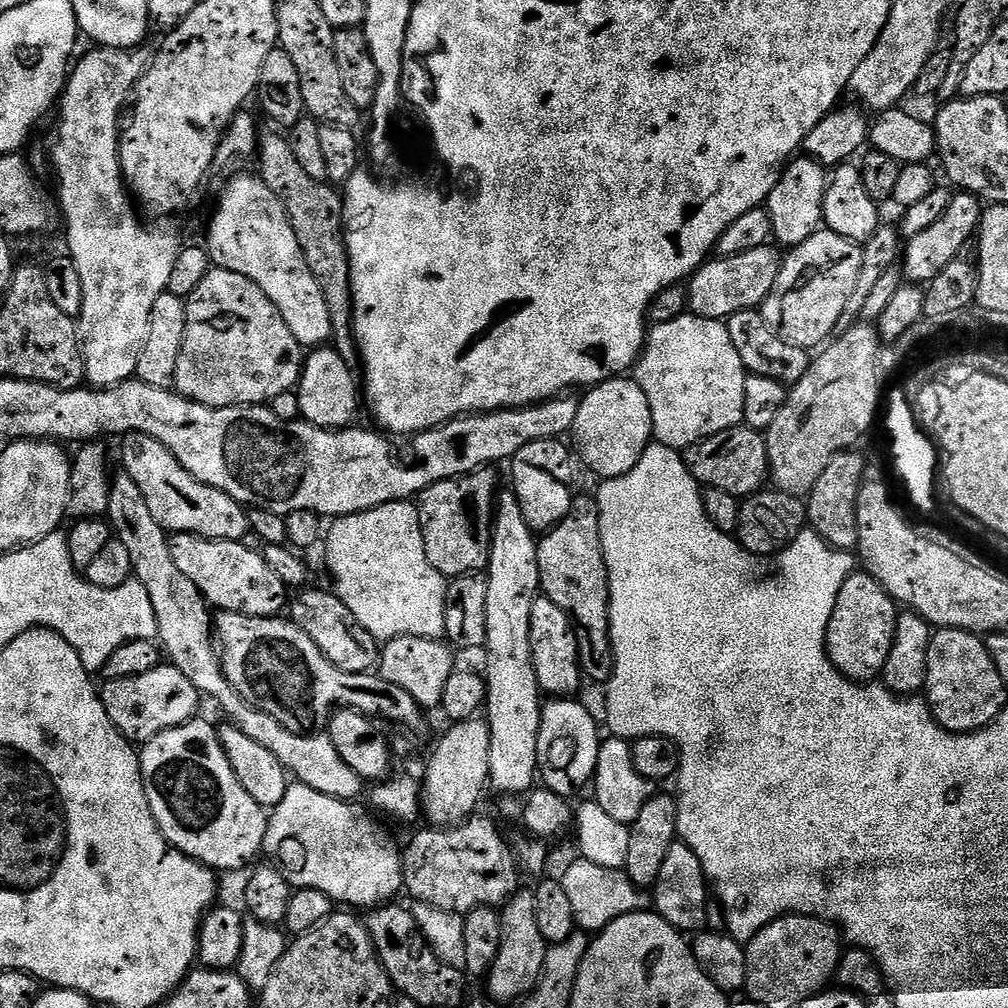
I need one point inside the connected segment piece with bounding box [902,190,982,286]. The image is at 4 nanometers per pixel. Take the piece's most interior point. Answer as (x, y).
(924, 255)

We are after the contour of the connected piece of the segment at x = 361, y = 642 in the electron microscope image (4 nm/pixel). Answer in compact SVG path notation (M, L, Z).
M305 587L297 591L290 600L290 619L303 632L314 638L314 646L338 666L338 670L347 672L371 673L377 667L382 651L381 645L372 637L370 630L350 614L350 606L336 597L335 591L323 592L320 588Z

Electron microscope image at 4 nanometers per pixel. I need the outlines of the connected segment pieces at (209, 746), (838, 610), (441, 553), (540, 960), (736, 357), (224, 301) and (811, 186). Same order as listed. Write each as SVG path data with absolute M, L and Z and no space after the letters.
M193 718L182 726L166 730L139 749L146 798L160 833L172 847L220 874L247 869L253 863L251 860L264 848L269 813L261 804L254 802L254 798L246 794L242 782L238 782L238 774L234 774L234 766L230 766L230 758L226 758L217 725L200 719Z
M863 570L846 578L828 613L828 657L843 676L857 682L872 682L883 673L894 642L898 605L878 580Z
M492 466L479 468L477 472L438 482L418 497L426 558L430 558L430 566L445 578L480 574L487 569L498 499L496 472Z
M517 891L516 895L503 905L500 912L502 946L498 946L498 958L494 958L494 966L486 977L489 998L511 1006L535 990L543 974L544 959L550 947L542 938L542 930L538 930L535 891L524 891Z
M685 314L670 322L652 324L646 332L644 351L634 365L634 379L649 402L652 435L667 448L683 450L722 430L744 424L746 369L723 320Z
M213 267L212 271L206 274L206 278L202 278L198 290L194 290L186 297L186 334L182 342L182 354L178 354L178 370L174 385L175 391L179 392L181 396L185 396L195 404L204 404L208 408L264 406L274 398L278 398L278 394L293 391L300 383L301 371L302 349L300 344L294 338L294 334L290 334L290 326L286 326L286 322L282 322L282 314L278 314L274 302L270 302L270 298L266 298L266 294L262 294L262 290L257 284L250 282L250 278L242 278L242 274L234 274L230 270Z
M807 158L793 159L780 173L780 180L766 201L766 207L773 218L772 235L777 245L788 250L797 248L806 242L806 238L824 228L824 195L828 182L824 165Z

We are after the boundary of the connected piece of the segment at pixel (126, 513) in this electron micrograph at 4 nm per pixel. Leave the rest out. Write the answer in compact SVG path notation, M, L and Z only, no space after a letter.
M117 472L117 476L115 473L111 477L110 506L106 519L112 525L115 539L120 540L130 554L134 579L146 586L146 594L150 594L150 602L158 618L156 635L163 655L173 668L182 670L182 674L190 678L201 697L208 699L209 696L214 703L220 704L221 710L228 715L227 719L238 730L242 730L242 734L266 746L266 750L270 750L270 754L274 754L274 758L278 758L278 762L282 762L282 766L299 783L339 800L355 801L356 795L366 788L365 781L354 774L346 762L342 762L342 754L334 750L334 742L327 734L292 732L282 726L282 722L270 718L270 714L247 704L234 690L234 686L230 686L220 665L218 644L214 639L214 616L208 601L197 592L194 582L190 582L190 578L178 570L170 554L169 533L164 531L158 518L150 514L150 506L146 506L146 498L142 490L138 490L138 482L134 482L128 472Z

